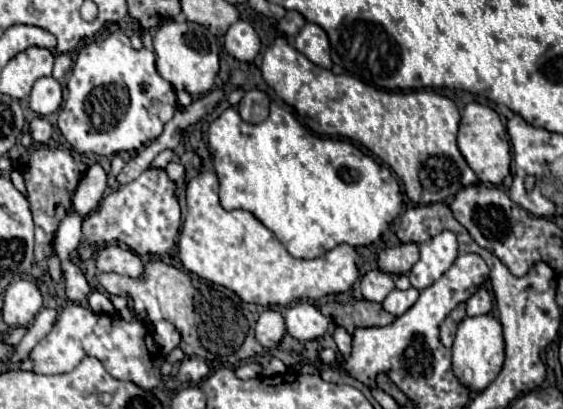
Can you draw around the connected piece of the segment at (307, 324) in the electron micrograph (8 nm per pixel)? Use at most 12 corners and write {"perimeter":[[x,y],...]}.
{"perimeter":[[311,303],[285,313],[287,333],[301,343],[323,337],[329,319]]}

